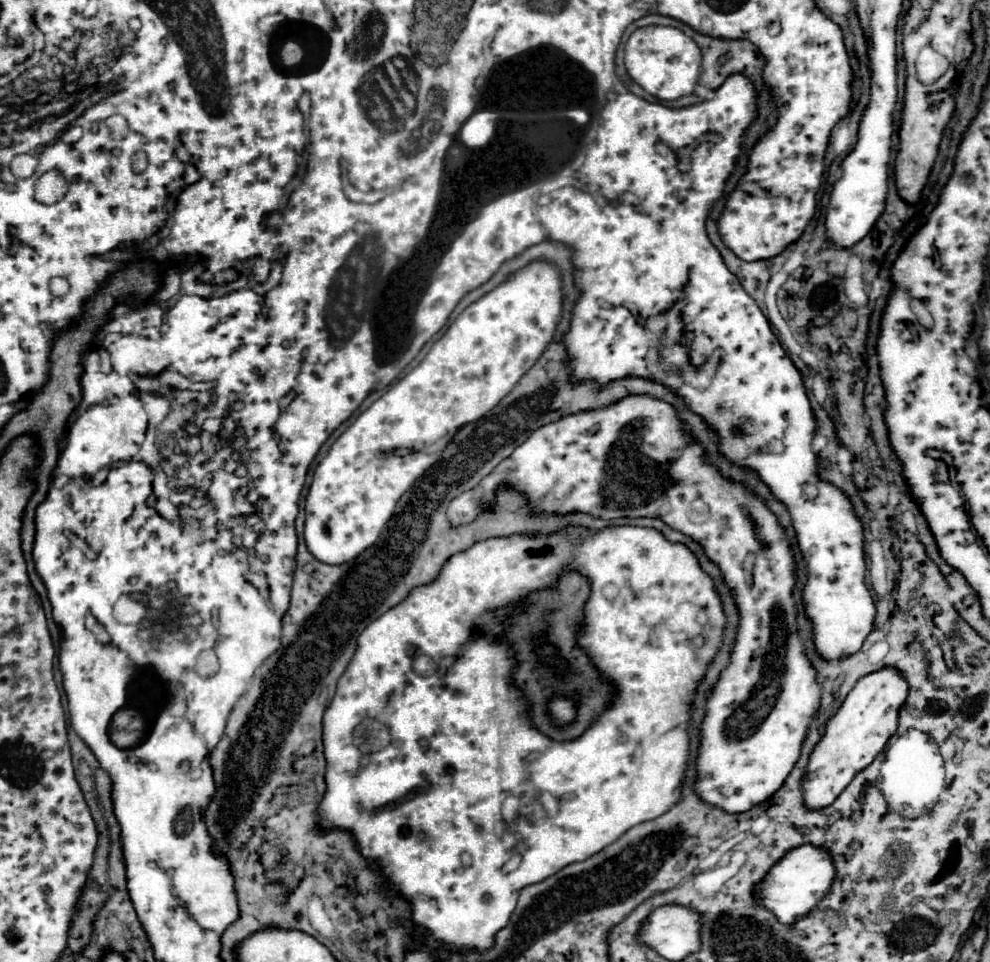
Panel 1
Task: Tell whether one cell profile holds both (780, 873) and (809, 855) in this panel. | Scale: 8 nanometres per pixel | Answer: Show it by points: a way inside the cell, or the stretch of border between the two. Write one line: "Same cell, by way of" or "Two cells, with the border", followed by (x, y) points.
Same cell, by way of (794, 861)

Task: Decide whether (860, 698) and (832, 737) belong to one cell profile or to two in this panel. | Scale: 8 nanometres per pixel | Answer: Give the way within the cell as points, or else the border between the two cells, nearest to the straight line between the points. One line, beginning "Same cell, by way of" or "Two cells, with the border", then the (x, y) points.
Same cell, by way of (846, 718)

